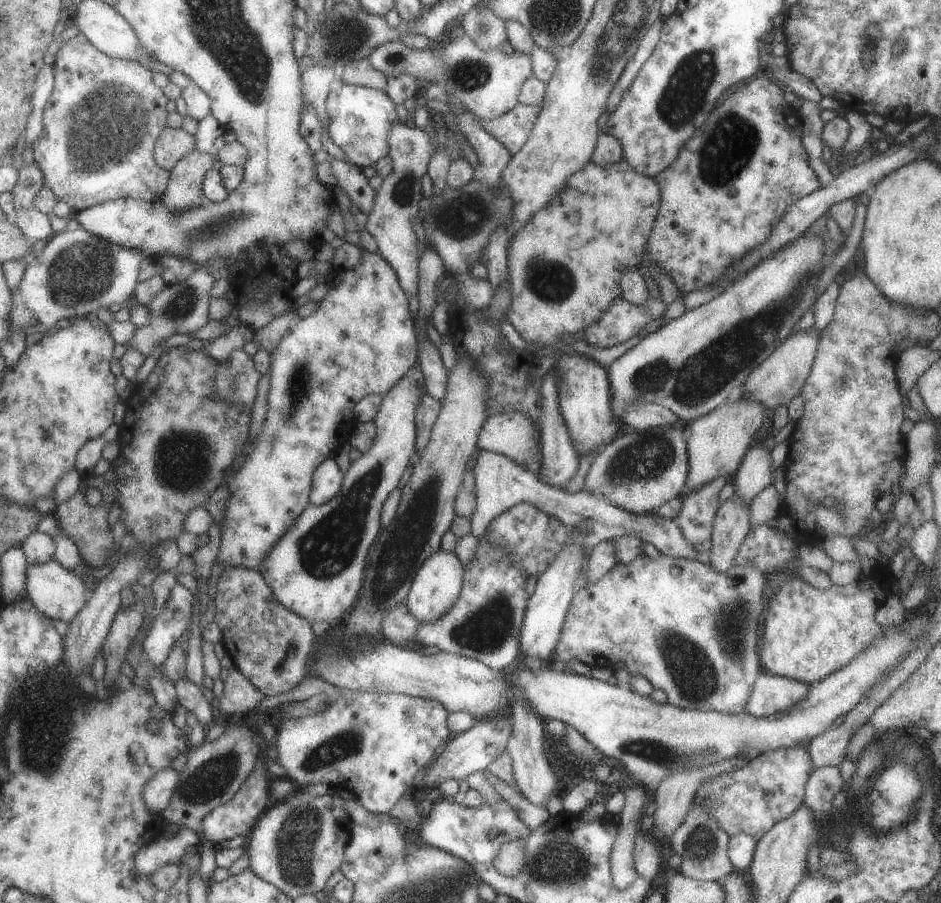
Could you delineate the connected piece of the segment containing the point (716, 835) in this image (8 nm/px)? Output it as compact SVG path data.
M701 800L689 804L683 822L673 830L673 834L670 836L669 842L671 842L673 852L681 856L678 873L682 876L701 881L721 883L723 879L734 871L726 854L726 847L730 837L717 826L717 822L713 818L709 818L705 814Z

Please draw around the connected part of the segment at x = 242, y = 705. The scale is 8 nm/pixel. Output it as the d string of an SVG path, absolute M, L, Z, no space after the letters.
M234 668L227 674L227 680L223 683L222 694L219 698L217 709L230 716L232 713L247 714L254 710L263 696L257 688L251 684Z

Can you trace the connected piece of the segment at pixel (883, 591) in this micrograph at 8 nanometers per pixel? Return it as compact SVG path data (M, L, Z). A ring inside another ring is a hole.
M886 567L873 568L868 576L860 574L851 584L831 584L829 588L819 590L790 572L777 587L779 592L775 602L781 604L781 608L775 610L775 616L771 618L769 602L763 614L765 622L759 646L761 666L769 674L811 685L847 666L859 652L867 650L867 646L881 636L882 628L875 622L874 614L891 594L888 591L896 579ZM801 594L805 598L805 610L797 608Z

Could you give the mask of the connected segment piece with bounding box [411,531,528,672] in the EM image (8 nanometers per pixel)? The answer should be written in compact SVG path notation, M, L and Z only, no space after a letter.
M484 531L475 544L475 554L476 556L463 565L461 592L459 592L457 600L453 602L453 606L443 616L439 616L435 622L419 622L417 632L415 632L415 636L411 636L411 641L417 650L425 646L435 646L441 652L471 658L471 660L481 662L483 666L487 666L493 672L502 672L512 661L519 660L519 630L523 624L522 620L528 601L525 593L528 575L513 566L511 558L509 558L511 554L507 554L505 548L492 547L491 542L485 538Z

